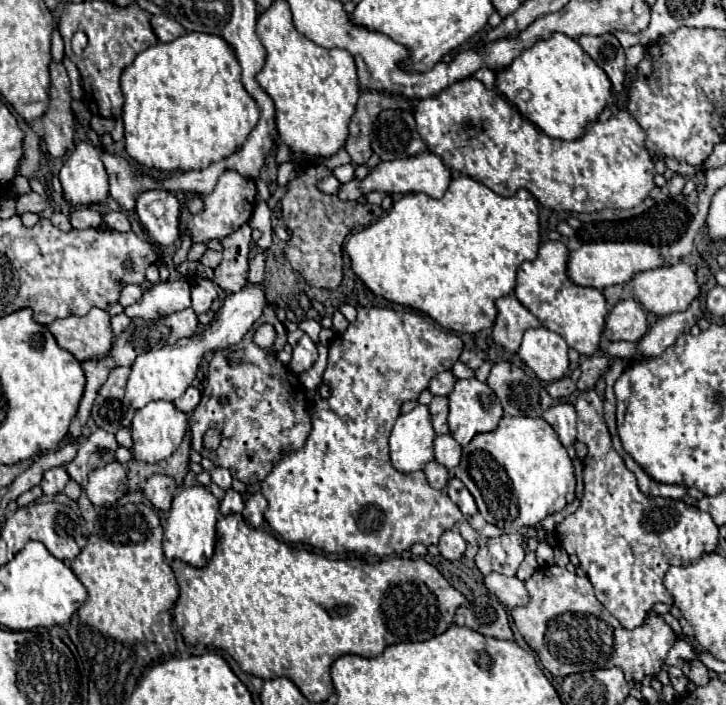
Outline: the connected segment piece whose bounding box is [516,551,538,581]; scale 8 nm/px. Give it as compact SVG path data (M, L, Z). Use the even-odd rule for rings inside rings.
M530 551L530 553L526 555L526 559L522 561L522 565L520 565L516 577L518 577L520 581L526 581L526 579L530 579L530 575L532 575L536 569L538 569L536 554L534 551Z

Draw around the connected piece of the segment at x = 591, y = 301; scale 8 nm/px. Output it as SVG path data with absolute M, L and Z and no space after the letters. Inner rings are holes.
M562 241L542 243L538 257L534 261L522 263L518 269L516 297L526 309L530 309L540 319L546 329L562 335L564 341L580 355L592 355L598 349L606 323L606 299L598 289L574 285L566 277L566 261L568 249Z

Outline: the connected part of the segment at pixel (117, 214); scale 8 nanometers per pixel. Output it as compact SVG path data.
M110 211L104 215L104 225L110 227L110 229L116 229L116 231L130 231L132 225L130 225L130 219L124 211Z

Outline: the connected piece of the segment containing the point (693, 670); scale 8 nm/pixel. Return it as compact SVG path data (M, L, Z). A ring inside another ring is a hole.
M694 659L694 663L690 663L690 673L688 673L688 679L694 683L694 685L706 685L710 681L708 677L708 669Z

